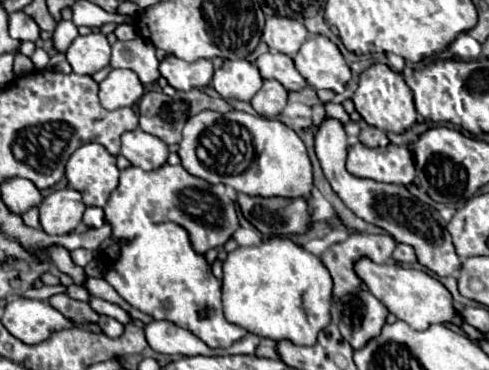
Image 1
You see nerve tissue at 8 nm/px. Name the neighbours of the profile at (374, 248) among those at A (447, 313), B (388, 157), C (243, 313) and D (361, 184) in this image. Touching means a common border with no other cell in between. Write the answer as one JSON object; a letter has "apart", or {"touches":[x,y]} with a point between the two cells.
{"A":{"touches":[372,261]},"B":"apart","C":{"touches":[329,274]},"D":{"touches":[391,236]}}

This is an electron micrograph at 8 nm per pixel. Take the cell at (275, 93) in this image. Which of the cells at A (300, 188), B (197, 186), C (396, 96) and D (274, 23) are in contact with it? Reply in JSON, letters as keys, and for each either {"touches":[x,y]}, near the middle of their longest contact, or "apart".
{"A":{"touches":[263,115]},"B":"apart","C":"apart","D":"apart"}

